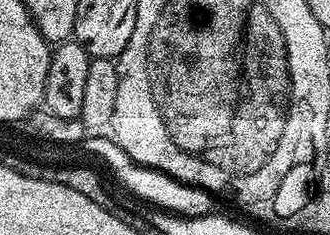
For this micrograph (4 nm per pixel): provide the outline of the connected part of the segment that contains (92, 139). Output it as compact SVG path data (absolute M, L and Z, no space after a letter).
M92 134L85 137L82 142L82 149L85 152L104 160L109 170L114 174L119 184L128 191L133 192L142 200L146 200L151 205L160 207L168 212L180 214L183 217L203 218L215 211L215 197L209 191L203 190L199 186L189 186L186 183L176 181L159 170L148 169L132 160L118 142L104 134Z

